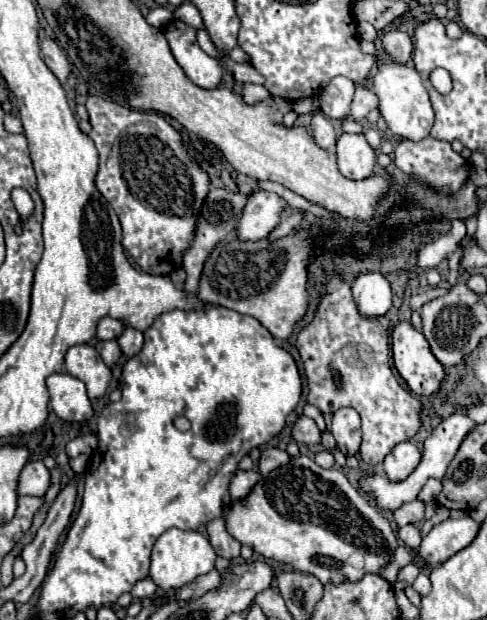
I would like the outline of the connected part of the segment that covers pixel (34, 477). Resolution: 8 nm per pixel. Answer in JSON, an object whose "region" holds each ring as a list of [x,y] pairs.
{"region":[[[30,461],[20,473],[18,495],[44,497],[50,485],[52,485],[52,479],[50,479],[50,471],[46,469],[46,465],[42,461]]]}

